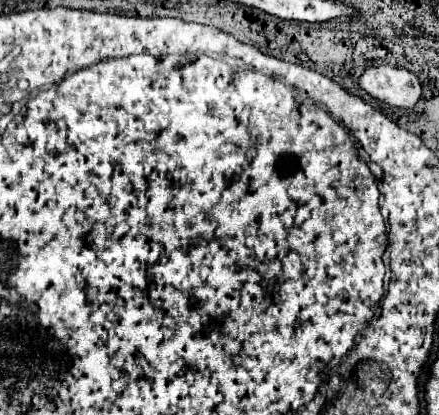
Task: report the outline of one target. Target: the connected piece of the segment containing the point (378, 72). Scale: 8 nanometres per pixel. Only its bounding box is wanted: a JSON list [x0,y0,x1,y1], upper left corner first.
[359,66,421,108]

